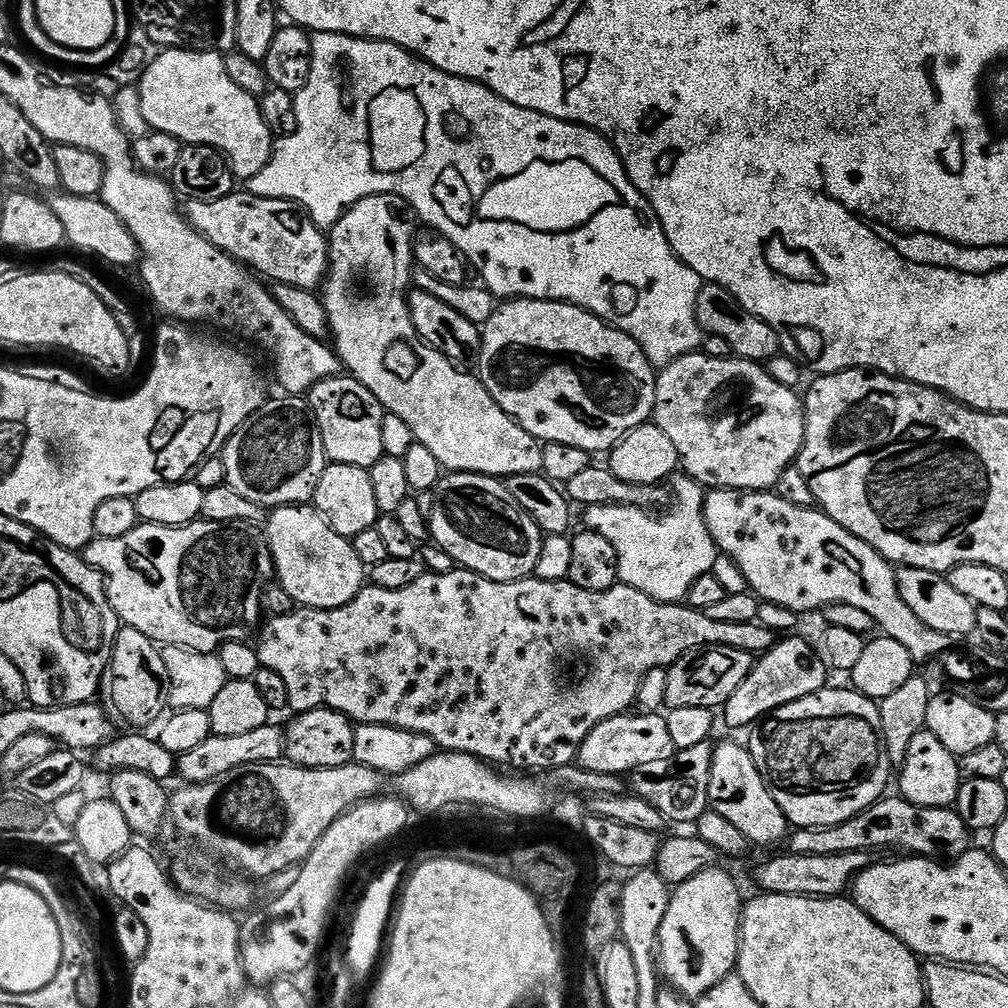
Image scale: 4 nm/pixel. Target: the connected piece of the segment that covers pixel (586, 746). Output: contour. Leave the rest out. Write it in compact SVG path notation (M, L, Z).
M632 715L615 716L596 726L580 747L579 767L585 772L624 776L648 765L649 762L671 760L676 755L674 741L670 739L670 726L663 715Z

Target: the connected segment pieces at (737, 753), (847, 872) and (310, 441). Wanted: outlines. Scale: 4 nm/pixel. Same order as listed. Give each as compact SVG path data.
M743 743L716 744L712 754L712 773L708 787L708 803L711 811L722 814L748 839L749 845L776 844L787 837L790 825L782 806L774 802L751 752Z
M867 852L850 854L806 854L798 856L772 856L756 872L756 884L761 893L773 896L819 896L821 898L840 898L851 889L855 879L870 866Z
M287 394L281 397L281 400L265 399L264 405L250 414L242 426L238 426L222 449L227 487L242 494L242 498L250 498L250 502L258 502L266 510L283 508L289 504L307 505L315 497L316 487L326 467L322 434L316 428L307 399Z

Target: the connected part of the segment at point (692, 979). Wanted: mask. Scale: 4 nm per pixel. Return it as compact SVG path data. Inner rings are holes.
M720 866L707 868L702 874L694 874L686 882L675 885L668 897L666 918L662 918L658 964L665 981L681 996L699 998L718 986L722 978L733 975L740 959L740 922L742 919L742 899L736 880Z

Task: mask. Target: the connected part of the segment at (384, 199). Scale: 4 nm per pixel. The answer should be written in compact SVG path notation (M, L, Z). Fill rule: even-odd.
M367 196L359 200L354 207L347 209L344 217L332 225L330 229L330 235L328 236L328 275L324 277L322 299L326 306L328 321L332 327L331 339L336 340L334 351L340 357L341 365L347 369L355 380L360 380L362 386L366 386L370 390L370 394L374 394L374 398L378 398L378 402L384 408L385 413L402 418L402 422L406 422L406 426L410 426L410 430L416 435L416 443L426 446L426 449L434 454L434 457L440 463L441 469L447 470L449 473L476 472L480 476L494 476L497 478L539 473L542 469L541 441L535 440L529 432L522 430L522 426L518 426L516 420L510 419L502 410L502 406L498 406L498 402L494 402L494 398L490 398L490 394L475 375L457 368L442 354L438 354L438 350L428 347L424 343L424 339L417 334L416 327L412 324L412 311L408 308L408 294L413 287L412 242L414 231L412 232L410 225L403 224L396 217L400 212L399 207L401 208L401 205L391 196Z

